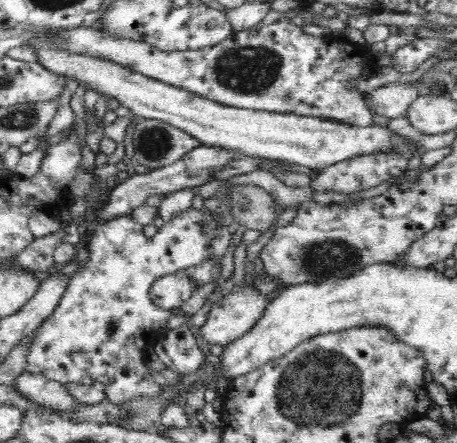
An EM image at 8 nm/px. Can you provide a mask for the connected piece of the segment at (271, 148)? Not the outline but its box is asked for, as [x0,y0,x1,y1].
[23,27,422,170]

